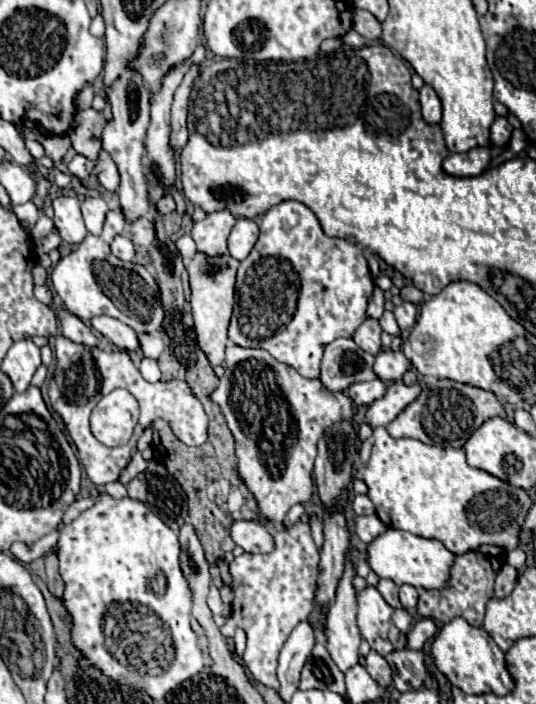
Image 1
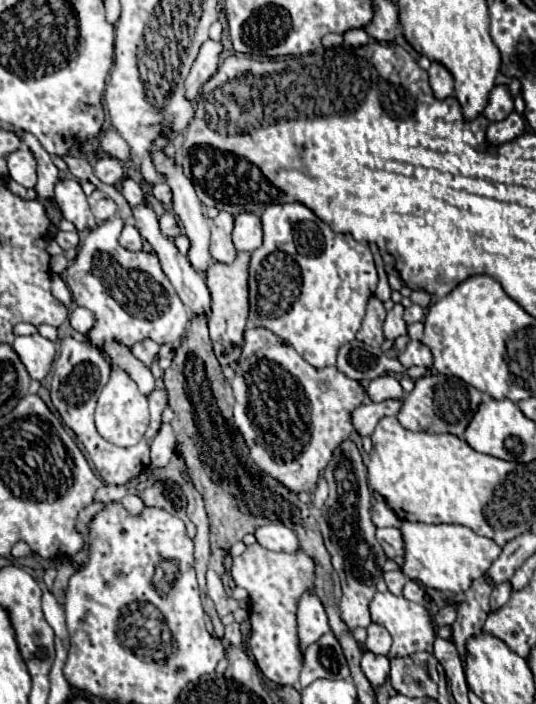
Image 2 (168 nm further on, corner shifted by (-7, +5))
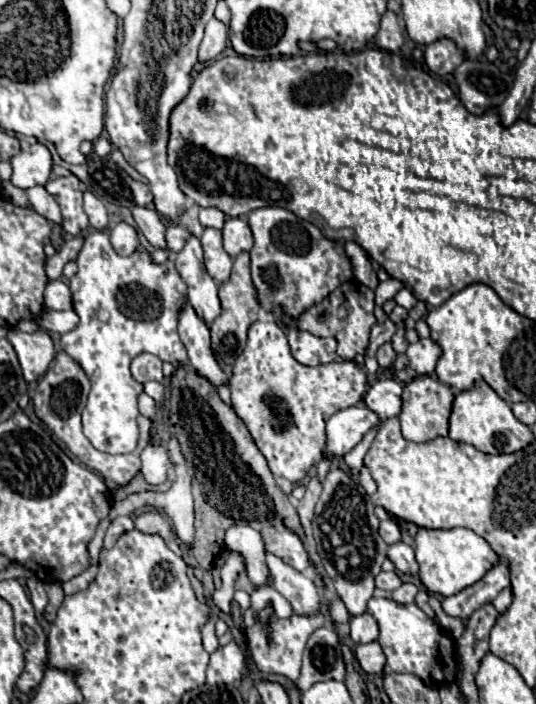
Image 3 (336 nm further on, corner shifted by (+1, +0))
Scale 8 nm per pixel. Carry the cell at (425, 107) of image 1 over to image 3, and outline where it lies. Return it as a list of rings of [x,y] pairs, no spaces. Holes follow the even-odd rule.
[[[440,38],[434,44],[424,48],[424,62],[428,66],[430,72],[434,72],[436,76],[448,76],[456,70],[456,66],[460,66],[462,62],[462,54],[458,52],[458,48],[454,46],[454,42]]]

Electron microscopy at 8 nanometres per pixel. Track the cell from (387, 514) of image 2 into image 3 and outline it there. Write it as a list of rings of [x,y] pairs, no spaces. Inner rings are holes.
[[[392,520],[380,522],[380,536],[384,538],[384,542],[386,542],[386,544],[400,542],[400,530],[398,530],[398,524],[396,524],[396,522],[392,522]]]

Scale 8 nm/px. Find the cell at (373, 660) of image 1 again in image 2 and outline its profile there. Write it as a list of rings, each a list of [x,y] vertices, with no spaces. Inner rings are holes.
[[[370,623],[366,627],[368,631],[368,637],[366,637],[366,649],[372,651],[372,653],[380,653],[380,655],[388,655],[390,651],[390,645],[392,645],[392,639],[390,639],[390,633],[378,625],[378,623]]]

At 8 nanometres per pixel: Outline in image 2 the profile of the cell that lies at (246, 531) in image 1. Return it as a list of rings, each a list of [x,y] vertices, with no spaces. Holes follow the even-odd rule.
[[[270,523],[270,525],[256,529],[254,535],[256,535],[258,543],[270,551],[282,551],[282,553],[300,551],[300,543],[298,543],[296,533],[292,529],[288,529],[286,525]]]

